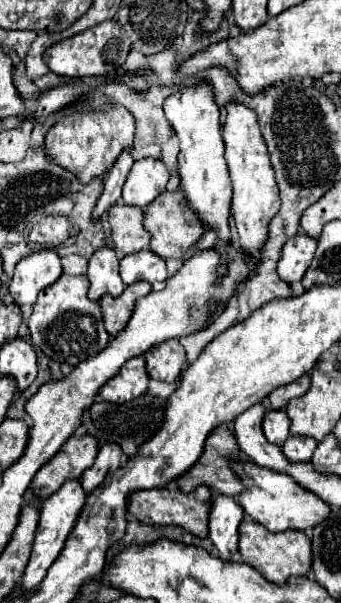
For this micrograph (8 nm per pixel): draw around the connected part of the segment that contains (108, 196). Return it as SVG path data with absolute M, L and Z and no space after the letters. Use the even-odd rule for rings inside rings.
M125 150L125 152L117 158L115 166L107 172L107 176L105 176L105 180L103 180L103 194L101 194L101 198L99 198L99 202L97 202L95 210L93 210L93 220L101 220L101 218L105 216L105 212L107 212L113 204L117 204L117 200L121 198L121 186L123 186L123 182L125 182L125 178L127 178L131 166L133 166L131 150Z

